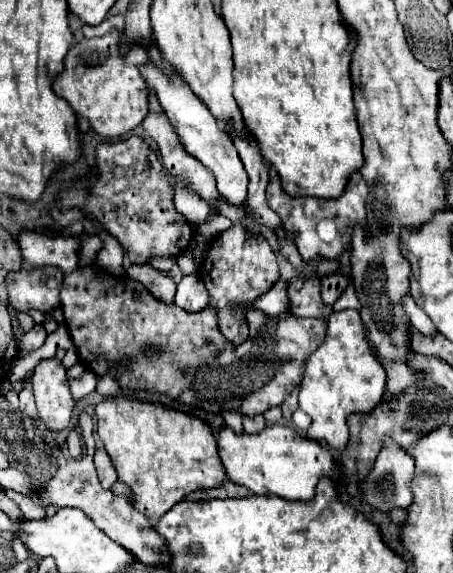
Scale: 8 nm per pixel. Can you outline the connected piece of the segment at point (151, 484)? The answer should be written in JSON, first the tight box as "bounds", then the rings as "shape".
{"bounds":[96,397,226,521],"shape":[[[116,397],[98,403],[96,417],[98,437],[116,467],[118,479],[130,487],[132,505],[148,519],[158,521],[180,503],[184,495],[218,487],[226,479],[216,437],[210,427],[196,417],[132,397]]]}

